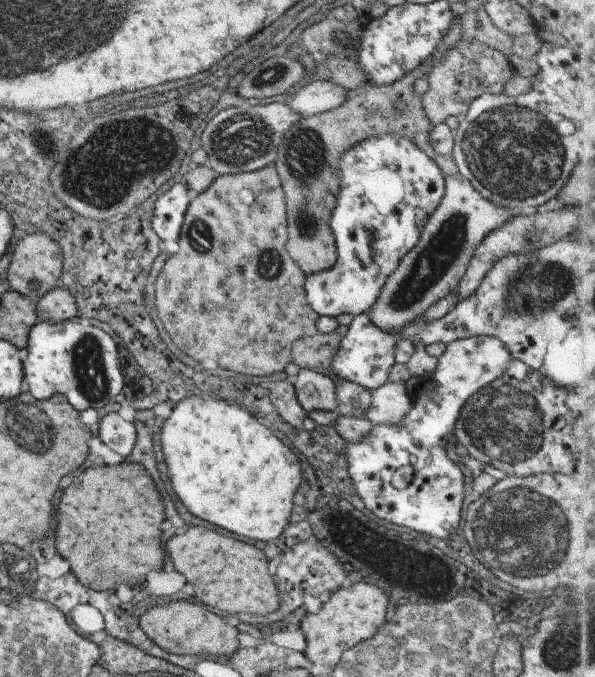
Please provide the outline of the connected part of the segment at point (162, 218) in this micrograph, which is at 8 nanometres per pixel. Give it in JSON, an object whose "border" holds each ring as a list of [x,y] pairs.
{"border":[[[182,181],[177,182],[163,196],[158,198],[152,215],[154,232],[162,241],[178,242],[181,226],[189,204],[189,186]]]}

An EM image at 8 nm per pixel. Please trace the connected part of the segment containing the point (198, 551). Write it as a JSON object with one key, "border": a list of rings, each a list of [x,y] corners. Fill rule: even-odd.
{"border":[[[198,526],[198,528],[190,528],[188,532],[184,534],[178,534],[174,536],[170,542],[168,542],[168,552],[170,552],[170,558],[174,562],[174,568],[186,576],[188,584],[192,584],[196,588],[196,600],[206,604],[214,610],[222,610],[222,612],[228,612],[226,615],[241,615],[241,614],[256,614],[256,615],[268,615],[278,610],[278,590],[276,590],[276,584],[268,572],[268,560],[264,556],[264,552],[248,542],[242,542],[238,538],[234,538],[232,534],[228,532],[218,532],[214,528],[204,528],[204,526]]]}

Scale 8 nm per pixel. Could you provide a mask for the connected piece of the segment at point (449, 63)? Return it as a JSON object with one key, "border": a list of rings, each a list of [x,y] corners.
{"border":[[[460,40],[426,76],[429,81],[428,90],[420,96],[425,115],[434,125],[444,123],[450,116],[464,117],[475,98],[486,92],[497,95],[502,90],[504,93],[504,84],[514,73],[504,52]]]}

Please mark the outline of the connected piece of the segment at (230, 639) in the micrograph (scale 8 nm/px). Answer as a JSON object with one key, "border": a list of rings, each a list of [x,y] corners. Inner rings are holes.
{"border":[[[170,602],[163,606],[157,605],[144,609],[139,613],[140,628],[146,636],[160,648],[172,654],[198,654],[225,658],[238,650],[237,631],[227,624],[220,616],[206,610],[204,606],[196,606],[190,602]]]}

